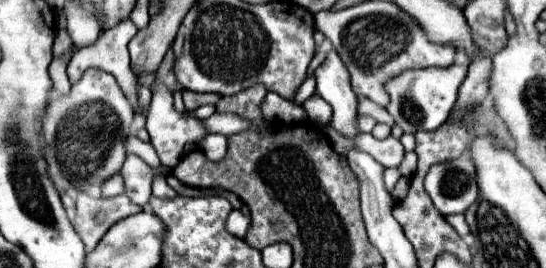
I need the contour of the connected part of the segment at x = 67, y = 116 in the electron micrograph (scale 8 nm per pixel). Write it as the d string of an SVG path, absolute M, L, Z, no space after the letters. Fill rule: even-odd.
M90 68L78 82L72 84L70 94L52 98L46 106L46 114L42 120L42 136L44 136L44 158L48 164L48 174L58 190L64 194L66 190L84 190L84 182L96 172L96 178L106 180L110 174L118 174L126 160L126 138L130 136L130 124L134 118L134 110L122 94L116 78L104 70Z

